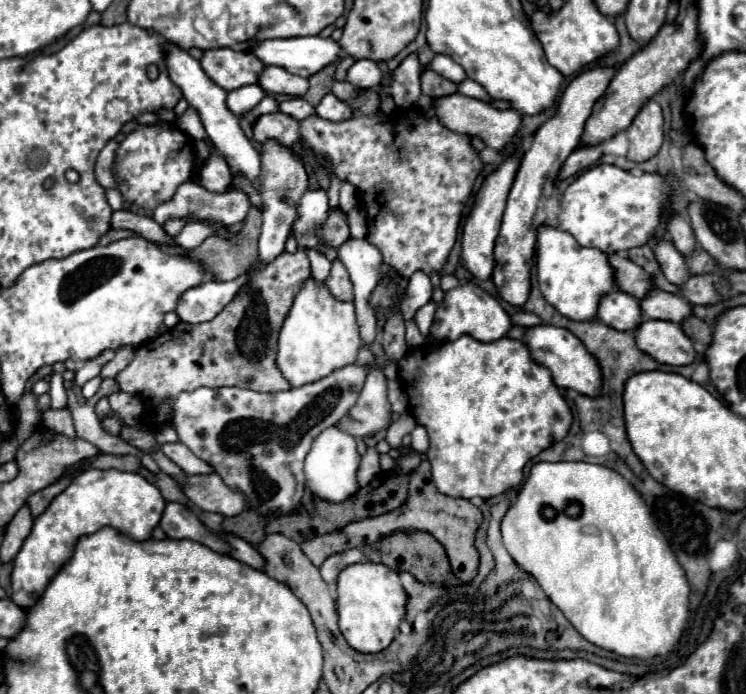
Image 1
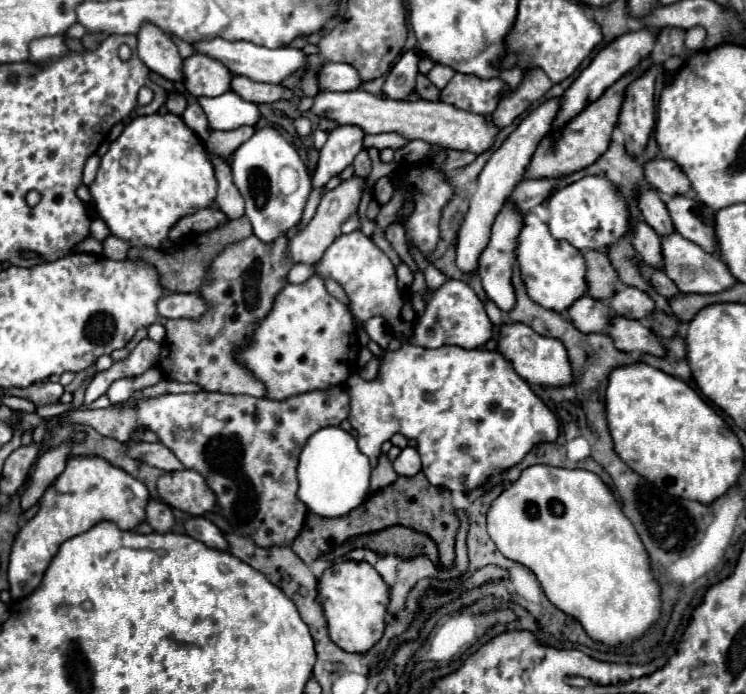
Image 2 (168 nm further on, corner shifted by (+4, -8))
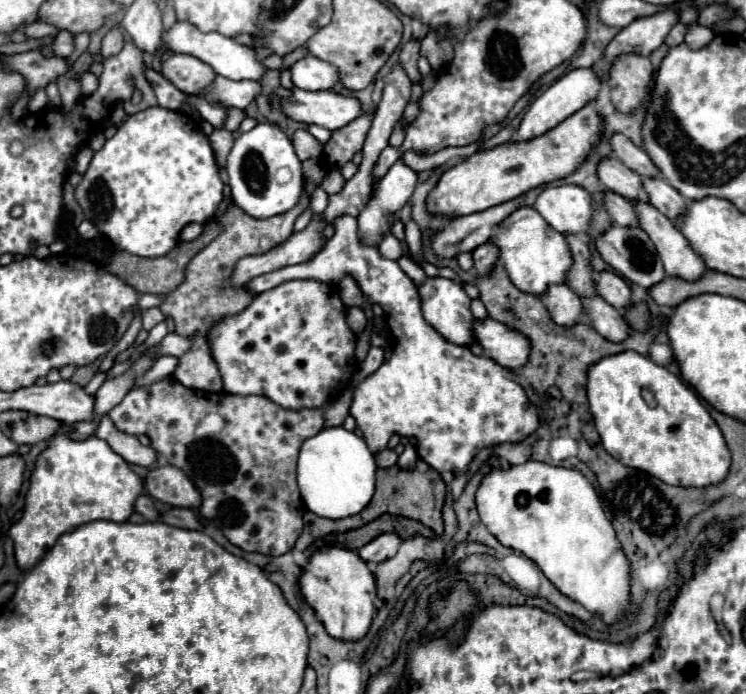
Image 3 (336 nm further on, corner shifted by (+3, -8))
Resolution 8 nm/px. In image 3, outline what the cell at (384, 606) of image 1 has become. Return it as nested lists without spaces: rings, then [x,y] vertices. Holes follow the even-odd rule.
[[[325,547],[313,553],[309,565],[303,569],[301,575],[301,591],[305,601],[315,609],[317,619],[325,625],[327,633],[333,639],[361,641],[369,633],[377,611],[377,583],[367,563],[355,551],[341,547]]]

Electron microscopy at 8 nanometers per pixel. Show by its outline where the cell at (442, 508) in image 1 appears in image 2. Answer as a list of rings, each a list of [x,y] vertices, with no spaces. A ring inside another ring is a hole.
[[[418,473],[414,477],[398,477],[388,487],[372,493],[356,511],[352,511],[344,517],[324,519],[324,517],[308,513],[304,529],[300,531],[300,535],[294,539],[294,543],[290,547],[304,563],[312,563],[314,559],[320,557],[320,553],[328,553],[330,549],[342,545],[346,541],[346,537],[380,531],[380,529],[386,529],[390,525],[404,525],[404,527],[412,527],[416,531],[430,535],[438,545],[440,565],[452,567],[452,563],[454,563],[454,537],[456,537],[460,521],[454,513],[450,491],[444,487],[432,487],[422,473]]]

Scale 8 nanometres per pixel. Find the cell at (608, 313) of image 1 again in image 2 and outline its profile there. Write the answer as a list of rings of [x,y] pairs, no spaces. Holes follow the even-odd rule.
[[[582,295],[580,299],[576,299],[576,303],[572,303],[572,307],[568,307],[566,315],[578,331],[598,333],[608,325],[610,309],[606,303]]]

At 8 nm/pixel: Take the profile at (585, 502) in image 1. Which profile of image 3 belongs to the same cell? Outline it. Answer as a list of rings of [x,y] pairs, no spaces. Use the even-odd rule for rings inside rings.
[[[527,461],[507,471],[491,471],[479,485],[477,509],[483,525],[497,541],[525,557],[529,557],[545,577],[571,601],[583,605],[589,613],[597,613],[603,623],[611,625],[623,619],[631,607],[631,565],[617,539],[613,523],[607,519],[601,499],[591,481],[575,469],[553,467],[539,461]]]

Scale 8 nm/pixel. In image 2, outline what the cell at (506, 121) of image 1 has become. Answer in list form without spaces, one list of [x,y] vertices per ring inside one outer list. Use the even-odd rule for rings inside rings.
[[[362,89],[346,91],[346,93],[330,93],[330,91],[318,91],[314,95],[314,105],[310,109],[316,117],[326,117],[336,121],[338,125],[358,125],[364,129],[364,133],[376,135],[376,133],[400,133],[406,139],[422,139],[430,145],[448,147],[448,149],[460,149],[460,151],[472,151],[480,155],[482,151],[490,149],[494,143],[494,137],[498,129],[492,123],[486,123],[482,115],[474,115],[462,109],[456,109],[442,101],[392,101],[388,97],[376,97],[372,93],[366,93]]]

